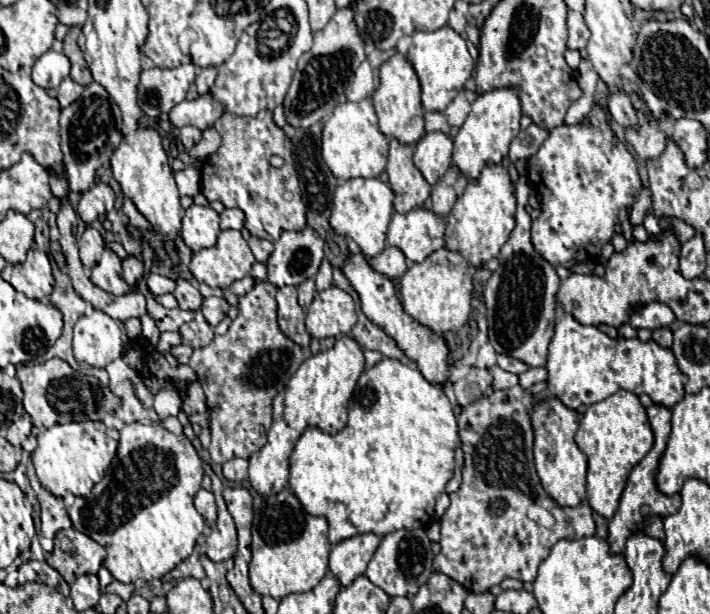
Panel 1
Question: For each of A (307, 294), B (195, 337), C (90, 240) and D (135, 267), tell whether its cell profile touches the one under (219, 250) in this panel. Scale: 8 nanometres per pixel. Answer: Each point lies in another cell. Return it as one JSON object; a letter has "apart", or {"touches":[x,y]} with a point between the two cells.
{"A":"apart","B":"apart","C":"apart","D":"apart"}

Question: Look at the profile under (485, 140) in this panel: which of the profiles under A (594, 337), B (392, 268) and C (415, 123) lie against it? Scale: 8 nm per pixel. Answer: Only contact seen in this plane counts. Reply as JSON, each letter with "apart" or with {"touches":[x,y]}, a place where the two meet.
{"A":"apart","B":"apart","C":"apart"}

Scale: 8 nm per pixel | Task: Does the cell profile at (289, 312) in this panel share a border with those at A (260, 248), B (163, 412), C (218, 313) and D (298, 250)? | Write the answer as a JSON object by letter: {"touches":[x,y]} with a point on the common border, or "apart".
{"A":"apart","B":"apart","C":"apart","D":{"touches":[287,285]}}

